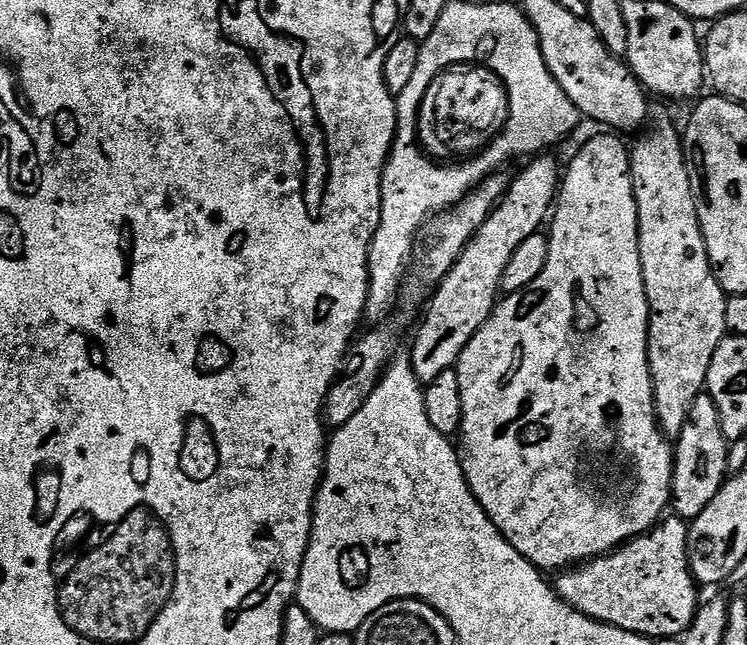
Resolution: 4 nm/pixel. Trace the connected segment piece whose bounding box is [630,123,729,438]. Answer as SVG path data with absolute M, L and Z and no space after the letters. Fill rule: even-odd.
M654 124L639 137L641 140L636 145L631 145L630 159L634 198L638 206L642 274L648 295L648 361L652 371L656 417L664 435L676 438L686 426L694 402L705 391L710 362L728 332L726 306L729 294L724 292L712 272L696 209L697 190L693 187L693 173L686 159L681 129L676 129L672 124Z

